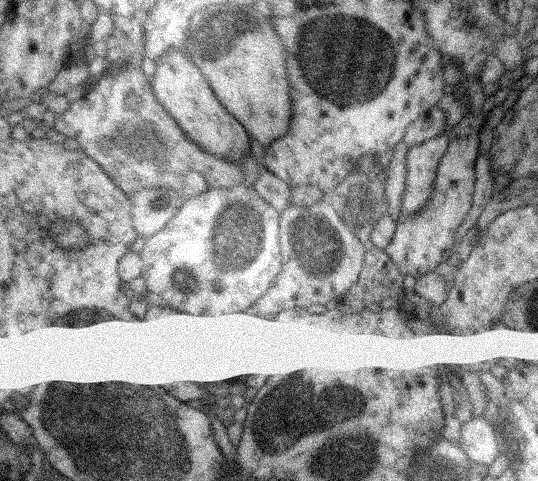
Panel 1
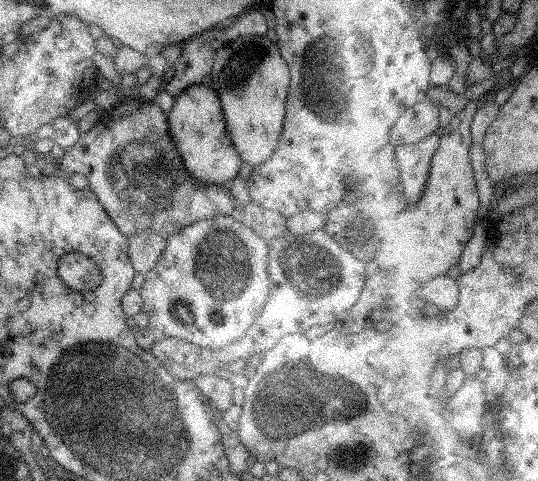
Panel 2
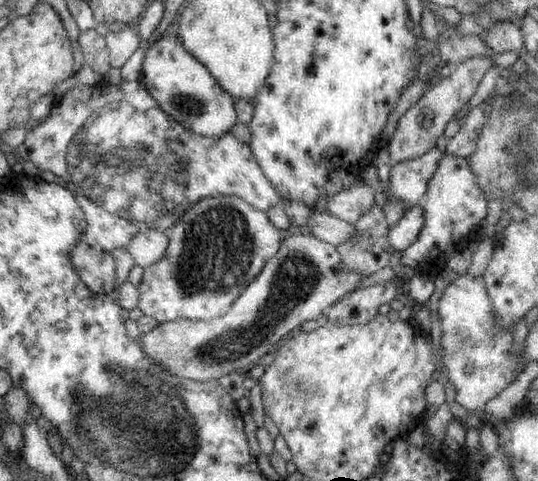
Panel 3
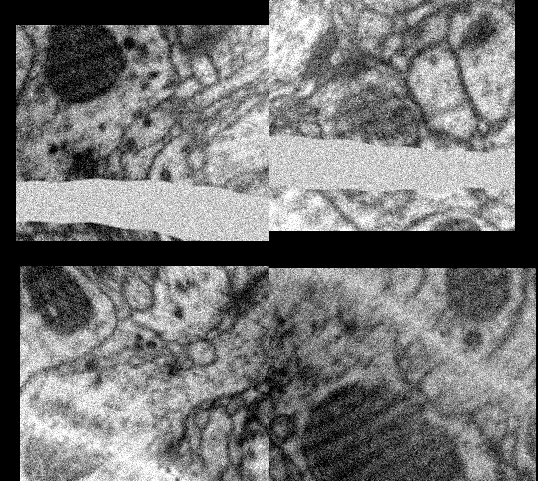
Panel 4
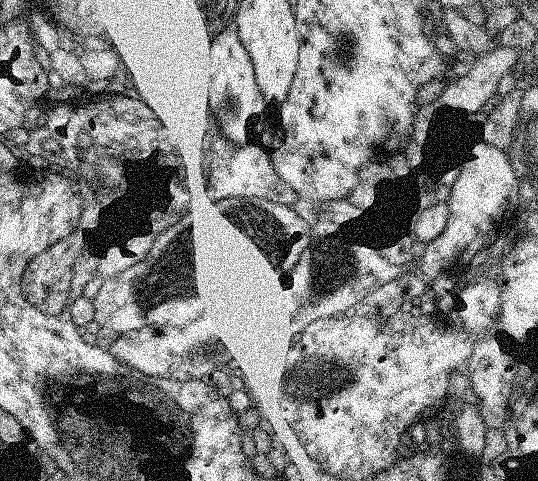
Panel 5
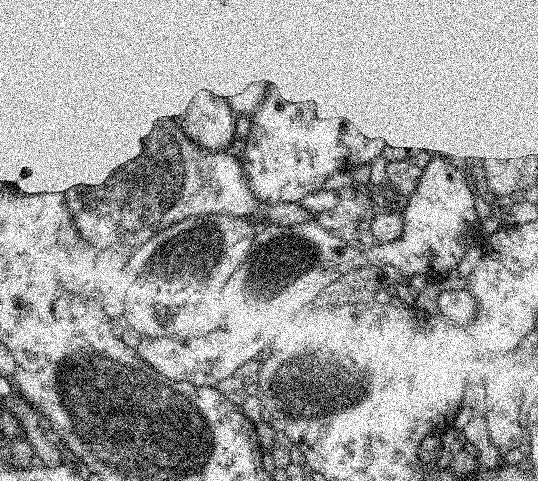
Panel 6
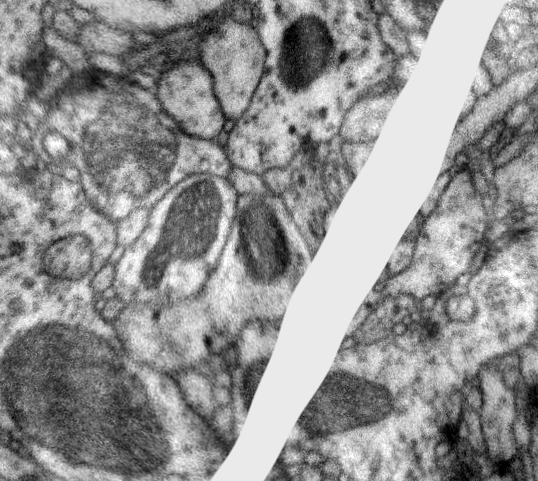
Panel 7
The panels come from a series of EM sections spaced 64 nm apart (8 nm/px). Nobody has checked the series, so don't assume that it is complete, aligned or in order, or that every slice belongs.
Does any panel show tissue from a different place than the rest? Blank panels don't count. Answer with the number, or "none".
none

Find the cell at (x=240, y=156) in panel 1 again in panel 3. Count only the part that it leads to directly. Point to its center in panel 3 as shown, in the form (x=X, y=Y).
(x=177, y=82)

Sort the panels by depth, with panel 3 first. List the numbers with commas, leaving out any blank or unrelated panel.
3, 5, 6, 7, 4, 2, 1

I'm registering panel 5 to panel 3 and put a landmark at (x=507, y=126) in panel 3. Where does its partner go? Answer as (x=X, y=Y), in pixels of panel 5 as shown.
(x=534, y=120)

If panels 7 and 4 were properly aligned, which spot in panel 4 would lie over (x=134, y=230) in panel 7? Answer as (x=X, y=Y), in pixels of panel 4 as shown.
(x=411, y=286)

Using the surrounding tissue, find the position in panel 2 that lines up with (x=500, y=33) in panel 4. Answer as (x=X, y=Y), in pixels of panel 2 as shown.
(x=263, y=63)

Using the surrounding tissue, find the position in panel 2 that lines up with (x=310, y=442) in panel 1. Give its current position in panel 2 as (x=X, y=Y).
(x=314, y=436)

